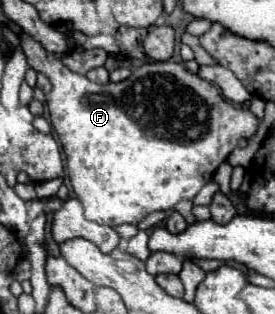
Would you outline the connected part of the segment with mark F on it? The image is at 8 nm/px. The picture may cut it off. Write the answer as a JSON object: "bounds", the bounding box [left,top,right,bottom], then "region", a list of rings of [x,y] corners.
{"bounds":[19,32,259,228],"region":[[[21,32],[19,40],[27,64],[51,80],[53,90],[47,94],[51,126],[61,140],[73,192],[81,200],[87,220],[97,224],[111,228],[125,222],[139,224],[155,210],[167,212],[173,210],[179,200],[191,200],[213,178],[217,166],[237,148],[239,138],[249,138],[257,130],[259,122],[245,106],[231,106],[221,98],[217,86],[191,74],[179,62],[147,62],[135,68],[123,82],[95,84],[63,66],[61,60],[49,54],[29,34]]]}

